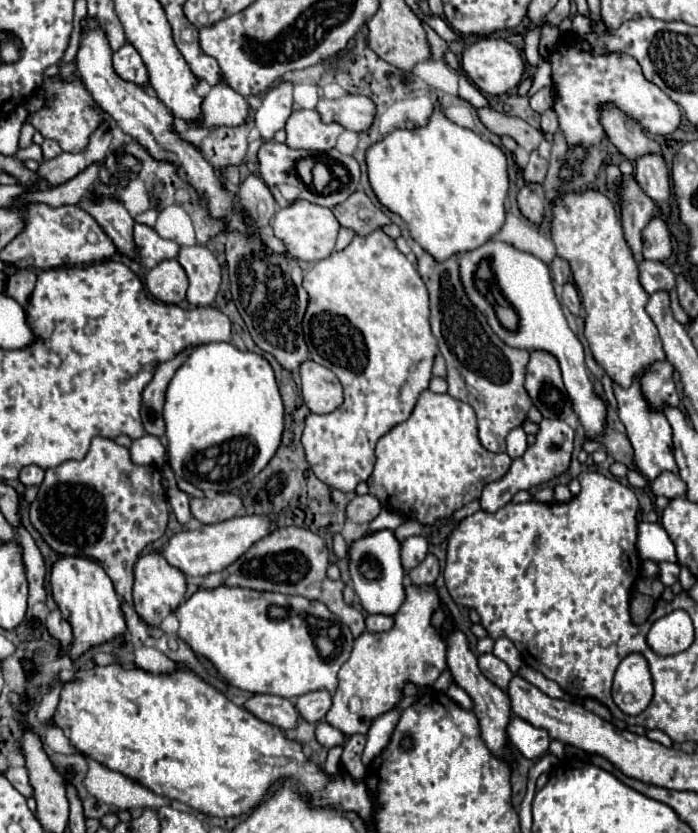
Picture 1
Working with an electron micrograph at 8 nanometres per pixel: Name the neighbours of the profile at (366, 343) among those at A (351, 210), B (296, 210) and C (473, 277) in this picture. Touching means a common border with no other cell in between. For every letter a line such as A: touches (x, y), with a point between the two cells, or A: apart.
A: touches (369, 232)
B: touches (323, 258)
C: apart

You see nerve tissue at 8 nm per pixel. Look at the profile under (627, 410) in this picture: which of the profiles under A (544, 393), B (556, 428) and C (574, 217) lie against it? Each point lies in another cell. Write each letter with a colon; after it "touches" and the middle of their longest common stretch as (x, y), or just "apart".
A: apart
B: apart
C: touches (629, 386)

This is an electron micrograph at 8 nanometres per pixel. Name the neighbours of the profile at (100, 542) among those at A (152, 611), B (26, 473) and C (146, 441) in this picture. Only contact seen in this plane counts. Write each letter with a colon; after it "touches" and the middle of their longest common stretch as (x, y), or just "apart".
A: touches (133, 580)
B: touches (43, 477)
C: touches (140, 464)

